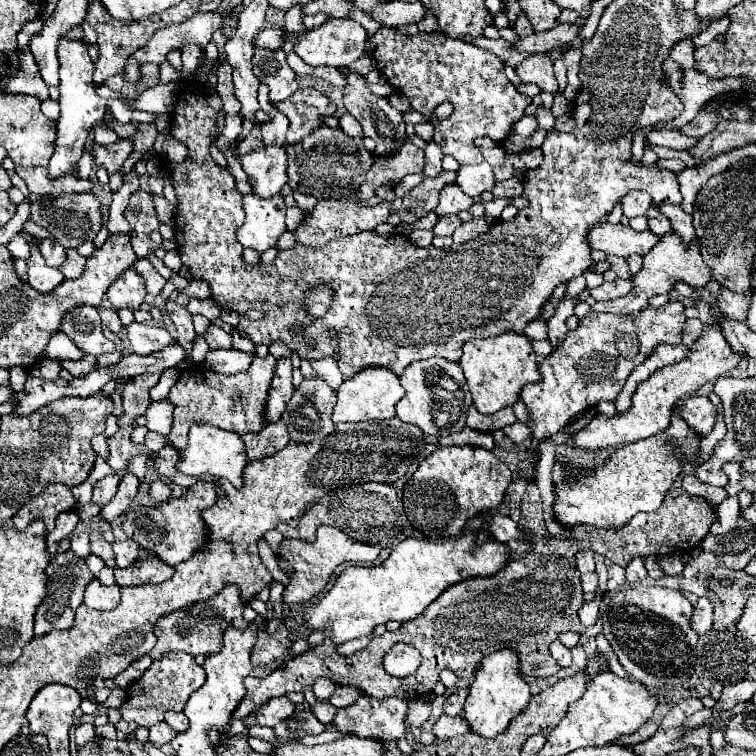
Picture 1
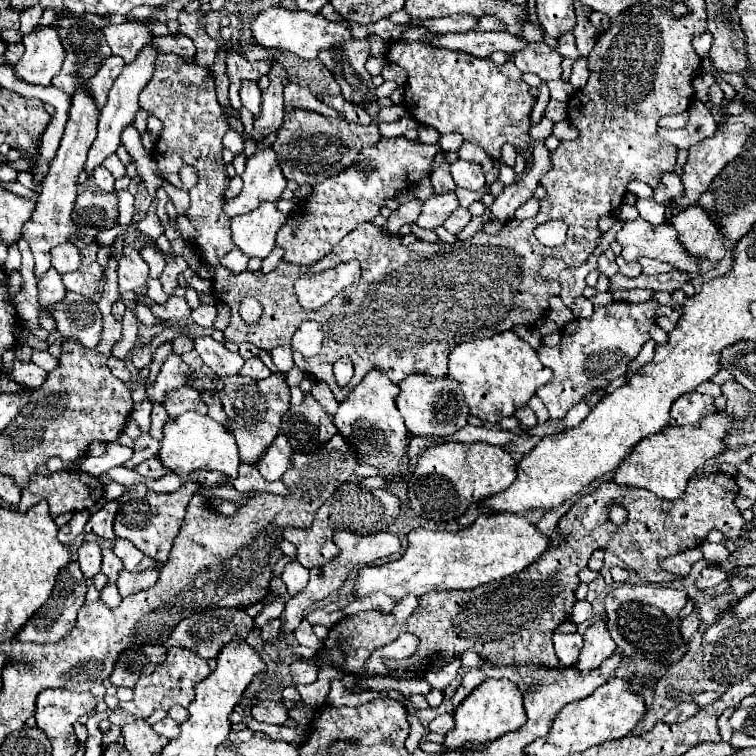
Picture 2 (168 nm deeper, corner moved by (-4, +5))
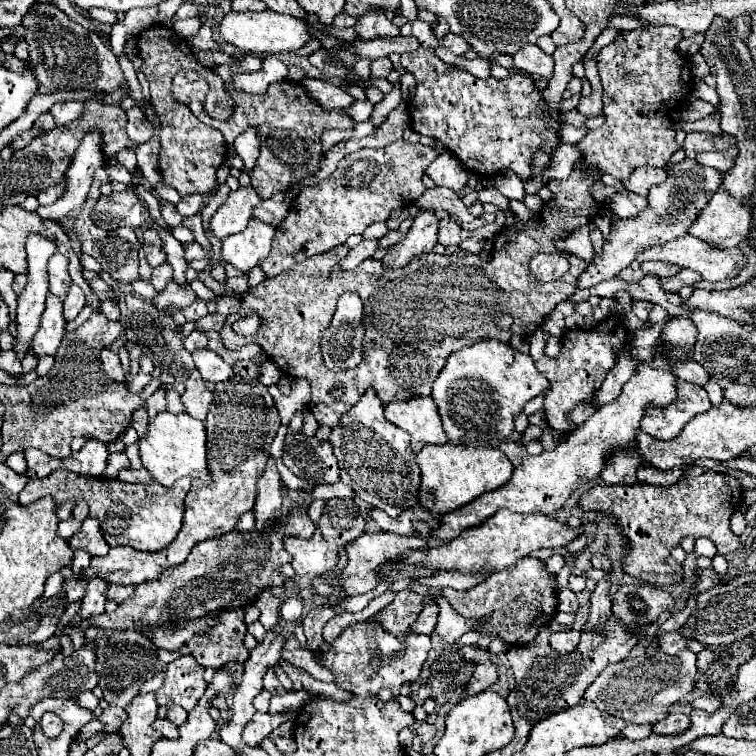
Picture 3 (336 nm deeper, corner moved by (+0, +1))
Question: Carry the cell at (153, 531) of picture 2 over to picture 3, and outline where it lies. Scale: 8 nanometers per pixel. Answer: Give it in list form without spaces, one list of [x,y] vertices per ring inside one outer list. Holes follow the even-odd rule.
[[[52,474],[50,478],[44,478],[44,480],[30,480],[26,484],[26,488],[20,492],[18,502],[30,504],[30,502],[50,494],[58,504],[62,504],[70,498],[82,500],[82,496],[86,496],[86,502],[90,506],[90,518],[96,518],[100,522],[102,534],[110,548],[114,548],[118,544],[126,544],[126,546],[132,546],[134,550],[156,552],[156,550],[166,548],[180,532],[182,516],[184,516],[184,498],[190,490],[190,478],[182,478],[170,488],[166,488],[158,482],[128,484],[128,482],[120,482],[116,478],[108,480],[102,476],[82,476],[80,480],[62,480],[62,484],[60,484],[58,474]],[[80,480],[82,480],[82,484],[80,484]],[[64,482],[72,482],[70,488]],[[66,488],[68,488],[68,492],[66,492]]]

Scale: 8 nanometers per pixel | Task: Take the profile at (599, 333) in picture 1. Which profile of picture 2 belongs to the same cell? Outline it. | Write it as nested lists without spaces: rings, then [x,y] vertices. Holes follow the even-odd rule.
[[[656,300],[642,304],[612,302],[610,306],[596,306],[590,318],[576,318],[560,330],[562,340],[558,346],[538,348],[540,362],[554,372],[554,378],[536,392],[536,396],[548,408],[552,420],[562,420],[568,410],[576,406],[588,392],[602,390],[626,372],[626,364],[634,360],[640,354],[642,346],[650,340],[648,330],[656,326],[658,308],[660,302]],[[620,364],[624,364],[624,370]]]

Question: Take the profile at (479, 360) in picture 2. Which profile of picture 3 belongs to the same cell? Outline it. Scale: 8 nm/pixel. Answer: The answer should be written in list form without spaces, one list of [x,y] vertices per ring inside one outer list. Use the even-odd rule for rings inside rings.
[[[482,340],[448,358],[432,386],[432,398],[452,442],[488,446],[488,442],[510,438],[514,432],[514,418],[524,410],[524,404],[542,394],[548,386],[548,378],[536,370],[528,354],[498,340]]]

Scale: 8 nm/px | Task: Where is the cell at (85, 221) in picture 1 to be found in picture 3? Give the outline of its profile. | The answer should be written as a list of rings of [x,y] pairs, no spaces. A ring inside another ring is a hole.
[[[128,188],[126,192],[102,196],[94,208],[94,218],[102,220],[104,226],[130,226],[134,230],[146,224],[146,204],[138,198],[138,194]]]

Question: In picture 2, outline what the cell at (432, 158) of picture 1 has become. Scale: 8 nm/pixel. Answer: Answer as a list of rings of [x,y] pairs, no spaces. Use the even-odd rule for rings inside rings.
[[[442,164],[438,166],[432,174],[430,174],[430,180],[432,180],[432,186],[434,186],[434,192],[446,192],[446,190],[454,190],[456,184],[450,176],[450,164]]]

